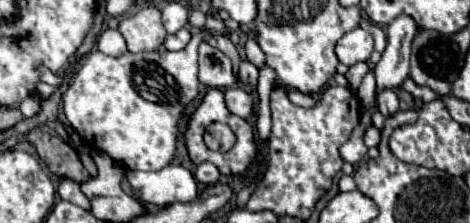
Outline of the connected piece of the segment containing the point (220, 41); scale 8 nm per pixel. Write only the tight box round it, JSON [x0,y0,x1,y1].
[207,34,239,76]

